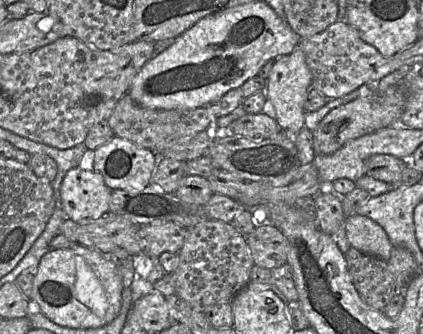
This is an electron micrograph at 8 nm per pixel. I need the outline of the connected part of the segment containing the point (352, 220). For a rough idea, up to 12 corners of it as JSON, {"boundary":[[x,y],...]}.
{"boundary":[[366,216],[345,220],[349,244],[388,261],[393,245]]}

